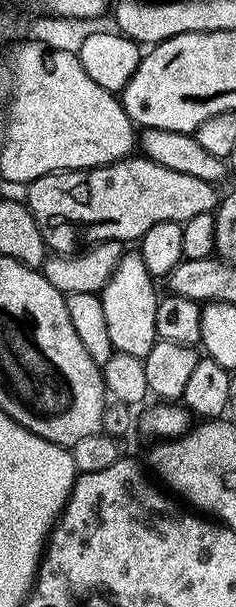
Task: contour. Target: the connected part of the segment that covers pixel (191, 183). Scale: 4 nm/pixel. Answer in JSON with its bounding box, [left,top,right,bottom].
[25,154,220,254]

